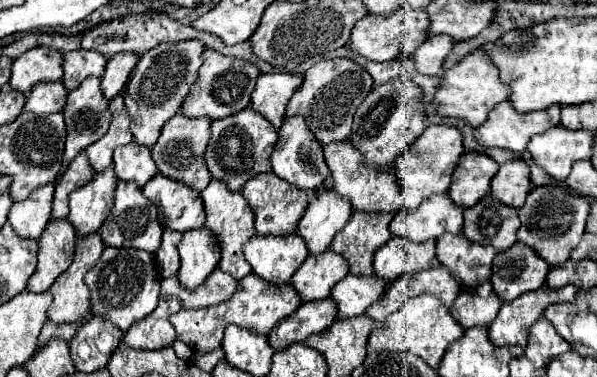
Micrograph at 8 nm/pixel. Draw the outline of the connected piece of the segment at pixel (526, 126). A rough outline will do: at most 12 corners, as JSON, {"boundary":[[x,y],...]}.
{"boundary":[[507,101],[475,129],[485,147],[525,151],[559,125],[559,107],[517,113]]}

